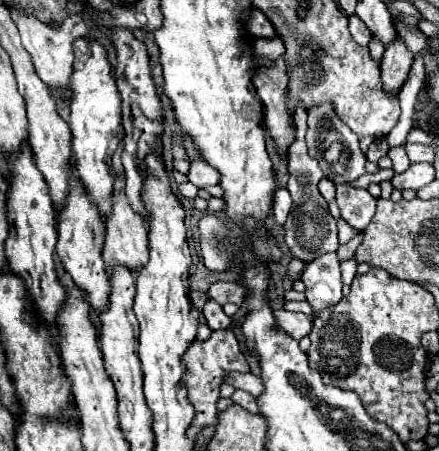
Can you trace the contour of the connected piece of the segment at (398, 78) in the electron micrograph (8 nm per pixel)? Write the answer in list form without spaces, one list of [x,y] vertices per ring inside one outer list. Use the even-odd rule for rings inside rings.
[[[396,37],[396,41],[392,41],[384,55],[382,55],[382,81],[384,81],[384,89],[386,91],[400,91],[402,85],[408,79],[408,71],[412,65],[410,51],[406,49],[406,45],[402,45],[402,39]]]

